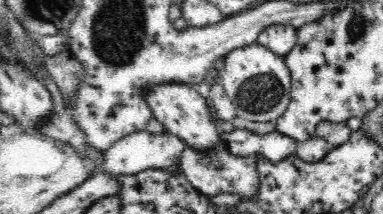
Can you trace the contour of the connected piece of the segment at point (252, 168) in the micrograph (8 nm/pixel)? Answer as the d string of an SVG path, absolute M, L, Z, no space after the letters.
M186 146L181 155L181 169L185 173L186 180L194 189L205 196L218 195L218 193L238 193L242 198L256 195L260 172L257 168L258 153L252 155L232 155L226 149L216 150L209 156Z

